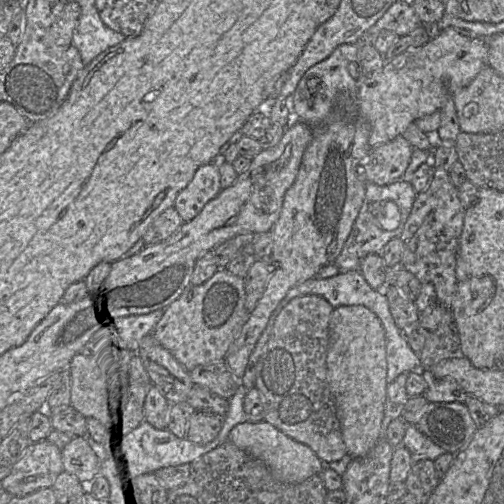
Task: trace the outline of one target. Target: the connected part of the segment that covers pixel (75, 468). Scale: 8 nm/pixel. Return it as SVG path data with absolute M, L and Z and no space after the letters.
M74 437L61 449L63 471L76 477L83 485L99 473L100 460L86 440Z

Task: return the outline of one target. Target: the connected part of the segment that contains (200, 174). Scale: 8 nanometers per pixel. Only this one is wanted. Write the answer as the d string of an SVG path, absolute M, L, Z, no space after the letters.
M215 159L196 170L191 181L178 193L174 207L183 222L188 222L194 219L221 189L219 164Z

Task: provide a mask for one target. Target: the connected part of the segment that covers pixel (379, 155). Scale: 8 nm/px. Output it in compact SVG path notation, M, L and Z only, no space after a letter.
M403 135L370 149L365 157L364 180L379 186L400 180L409 165L413 147Z

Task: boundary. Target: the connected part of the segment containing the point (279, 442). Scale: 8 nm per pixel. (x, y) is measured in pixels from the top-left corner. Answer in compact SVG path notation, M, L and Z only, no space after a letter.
M265 420L237 424L230 431L228 441L265 463L272 476L279 482L298 484L314 475L321 475L322 461L310 447L293 440Z

